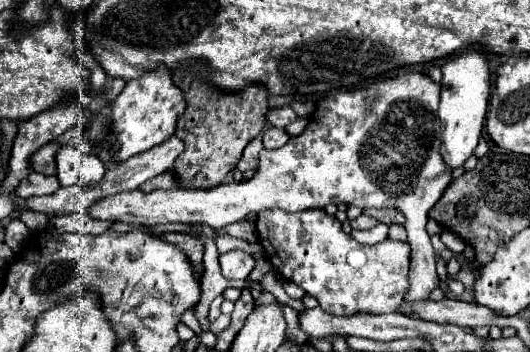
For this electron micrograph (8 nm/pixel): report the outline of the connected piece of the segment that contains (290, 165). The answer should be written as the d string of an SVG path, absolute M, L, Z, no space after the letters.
M407 71L395 79L371 79L363 87L349 89L347 93L335 91L333 95L317 103L305 131L299 137L291 137L287 145L279 149L259 151L257 173L245 183L221 183L215 189L155 189L151 193L143 191L121 191L117 195L105 197L89 207L87 215L105 221L125 221L135 225L159 225L159 223L203 223L211 229L221 229L229 223L245 219L249 213L259 213L267 207L281 207L285 211L303 211L325 207L329 203L355 205L359 209L375 207L395 207L405 217L407 243L411 245L411 269L409 283L411 289L405 301L429 299L429 293L439 285L439 275L435 271L435 251L429 241L425 225L429 221L429 209L439 201L447 185L451 183L451 169L439 155L439 135L441 121L437 117L441 87L433 83L427 75Z

